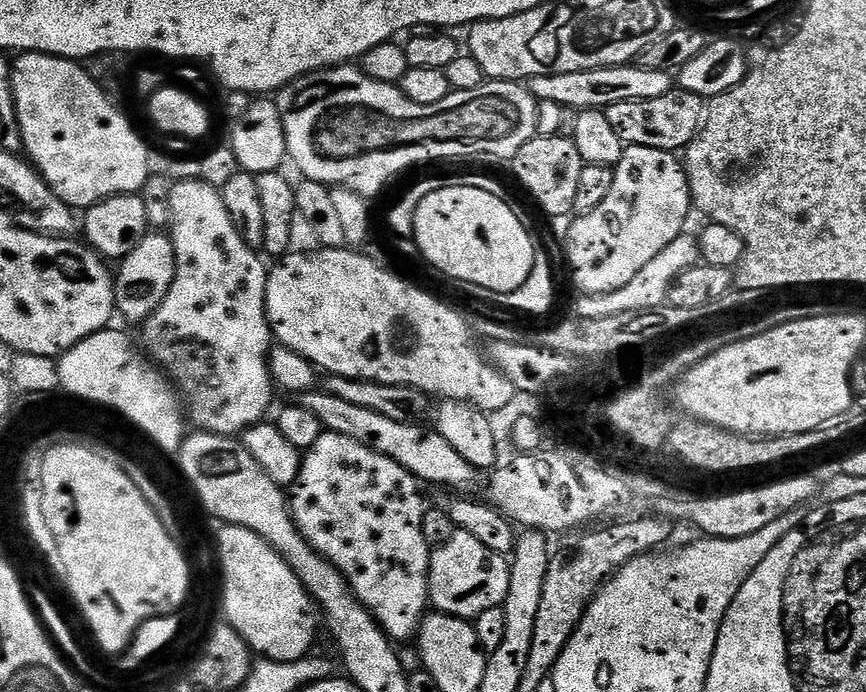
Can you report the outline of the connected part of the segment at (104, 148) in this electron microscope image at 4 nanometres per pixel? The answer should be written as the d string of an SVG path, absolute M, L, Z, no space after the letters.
M25 52L11 61L12 97L16 103L16 121L20 124L20 139L27 159L37 172L73 210L87 210L111 196L139 193L150 175L148 148L132 129L132 124L112 105L101 85L90 78L83 63L48 56L45 52Z

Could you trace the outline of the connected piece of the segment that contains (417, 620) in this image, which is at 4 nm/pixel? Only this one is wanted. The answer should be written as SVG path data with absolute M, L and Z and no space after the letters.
M324 431L318 438L318 442L314 442L314 446L303 453L300 462L300 473L296 481L293 482L288 496L288 507L292 509L294 522L300 533L306 538L308 545L318 554L325 556L346 577L354 595L363 602L366 610L370 610L372 617L379 622L380 629L393 642L401 642L400 640L411 641L416 633L420 631L420 623L424 621L424 617L430 608L428 571L430 570L432 548L426 542L426 534L422 534L422 518L426 511L426 503L424 504L423 498L420 497L420 488L422 489L421 481L410 475L402 466L398 466L398 462L394 462L390 458L362 446L362 442L354 442L354 438L346 438L342 434Z

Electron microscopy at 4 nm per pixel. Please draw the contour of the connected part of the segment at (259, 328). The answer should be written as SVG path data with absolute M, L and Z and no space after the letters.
M181 180L172 185L170 206L176 273L162 306L142 325L147 355L178 389L187 415L199 431L235 437L261 423L272 404L274 385L268 357L274 347L274 337L264 309L269 269L256 257L259 256L257 249L251 248L242 234L238 234L234 222L230 222L226 202L217 189L201 180Z

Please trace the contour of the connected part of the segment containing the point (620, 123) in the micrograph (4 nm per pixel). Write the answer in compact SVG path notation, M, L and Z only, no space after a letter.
M677 87L671 92L662 94L662 98L642 98L634 102L614 102L614 106L603 109L606 114L606 122L618 134L618 138L626 146L637 144L638 146L650 146L654 150L679 153L688 147L688 143L696 139L700 132L700 126L704 123L705 97L698 94L690 94L686 89Z

